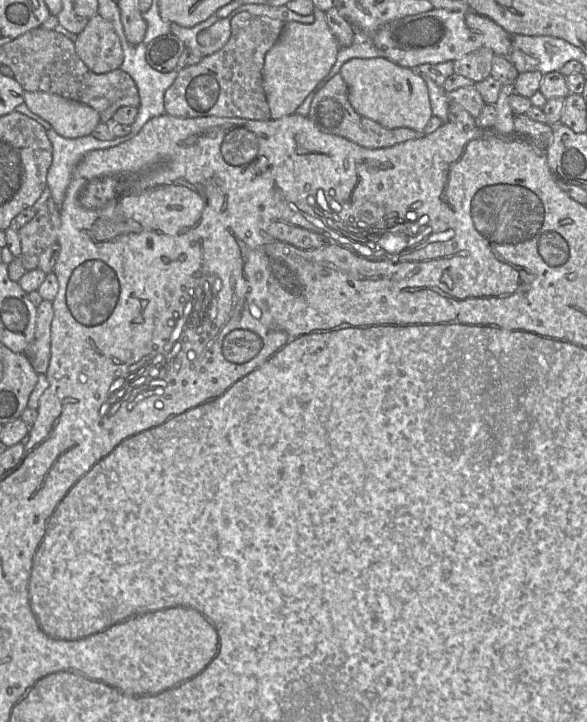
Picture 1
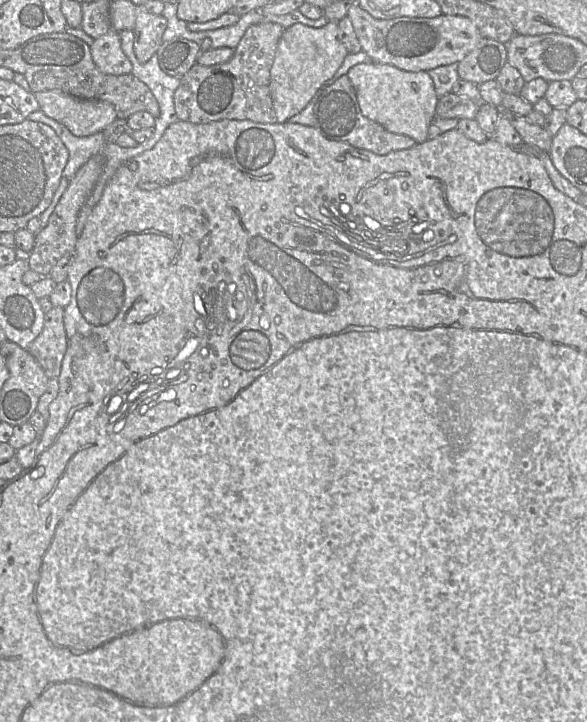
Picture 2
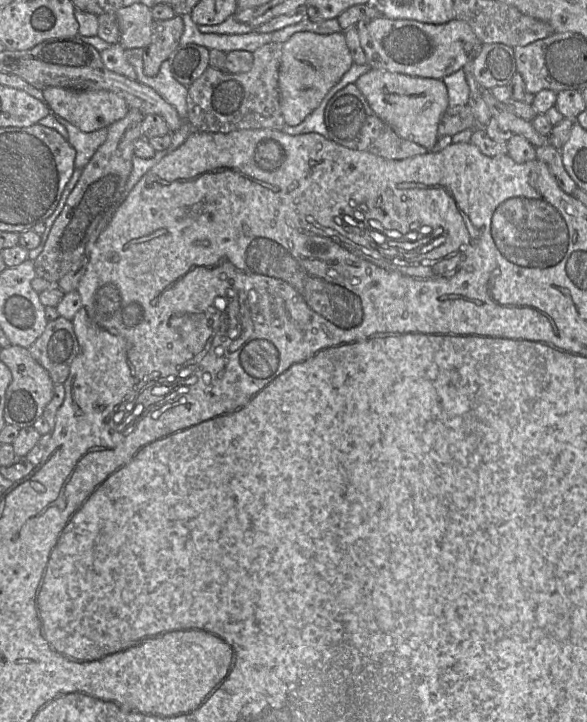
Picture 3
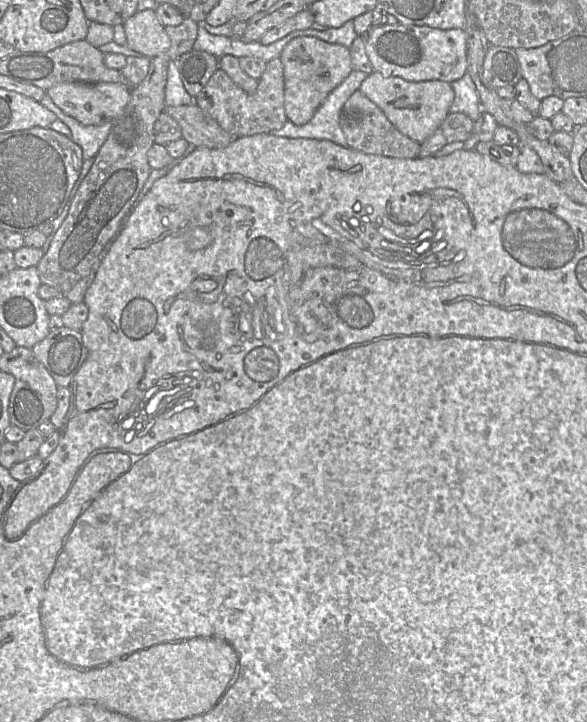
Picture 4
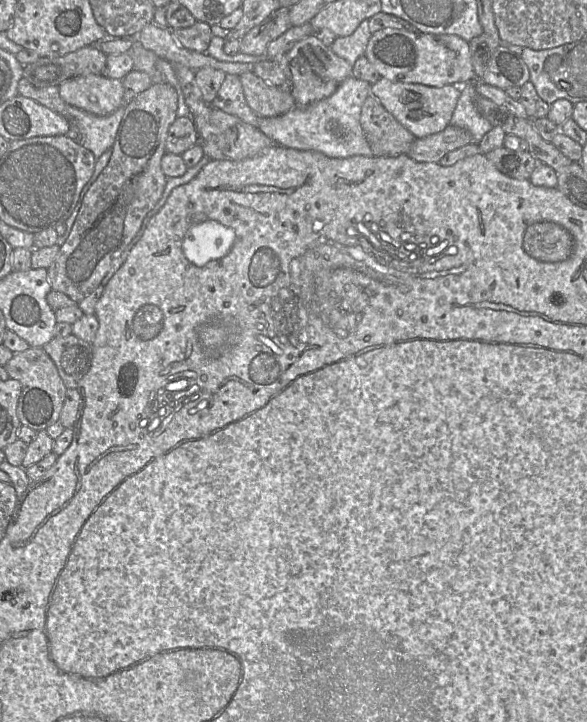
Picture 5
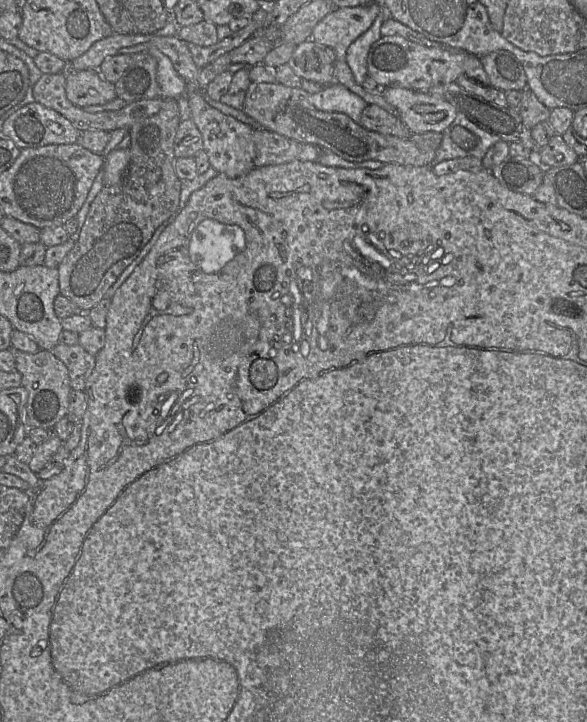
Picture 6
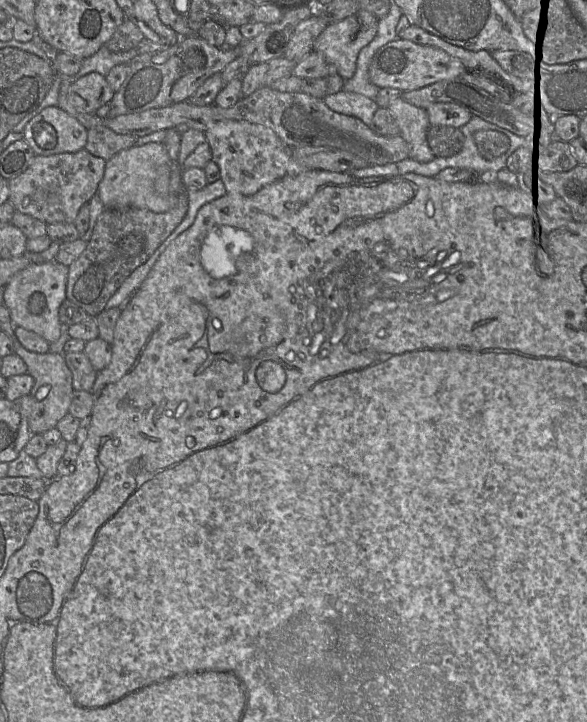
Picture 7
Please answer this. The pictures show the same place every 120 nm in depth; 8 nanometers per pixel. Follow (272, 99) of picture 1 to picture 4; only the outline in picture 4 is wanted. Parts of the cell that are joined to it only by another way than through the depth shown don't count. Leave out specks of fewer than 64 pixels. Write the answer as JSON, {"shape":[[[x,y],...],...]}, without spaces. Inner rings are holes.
{"shape":[[[314,36],[291,40],[280,57],[284,66],[285,111],[296,125],[308,123],[328,95],[353,71],[350,48]]]}

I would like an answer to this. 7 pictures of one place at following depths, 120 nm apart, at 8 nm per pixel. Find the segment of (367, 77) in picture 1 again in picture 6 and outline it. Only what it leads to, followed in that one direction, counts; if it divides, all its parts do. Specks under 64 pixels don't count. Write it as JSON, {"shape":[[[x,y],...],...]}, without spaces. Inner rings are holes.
{"shape":[[[390,87],[383,96],[397,109],[397,115],[413,134],[429,131],[443,133],[458,113],[445,99],[426,91]]]}

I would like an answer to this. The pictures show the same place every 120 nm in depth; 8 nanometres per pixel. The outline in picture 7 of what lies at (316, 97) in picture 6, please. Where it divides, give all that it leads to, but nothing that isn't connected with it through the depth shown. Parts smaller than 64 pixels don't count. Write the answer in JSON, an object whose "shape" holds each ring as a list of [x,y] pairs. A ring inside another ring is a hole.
{"shape":[[[344,89],[327,95],[323,101],[333,111],[356,117],[367,126],[370,126],[373,116],[379,108],[375,100]]]}

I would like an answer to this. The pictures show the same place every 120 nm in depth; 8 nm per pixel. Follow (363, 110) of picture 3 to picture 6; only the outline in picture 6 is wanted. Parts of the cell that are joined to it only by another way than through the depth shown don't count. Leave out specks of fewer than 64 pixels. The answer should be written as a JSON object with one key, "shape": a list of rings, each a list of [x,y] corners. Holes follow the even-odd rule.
{"shape":[[[369,104],[363,111],[360,124],[368,130],[400,138],[411,138],[413,133],[397,114],[390,113],[376,104]]]}

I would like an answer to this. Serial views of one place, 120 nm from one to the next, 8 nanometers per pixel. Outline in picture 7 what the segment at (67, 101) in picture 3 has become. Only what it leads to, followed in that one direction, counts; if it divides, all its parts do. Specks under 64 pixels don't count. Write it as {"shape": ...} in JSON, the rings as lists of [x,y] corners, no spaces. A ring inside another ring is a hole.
{"shape":[[[91,72],[75,79],[69,88],[69,100],[80,112],[96,114],[105,104],[110,104],[115,91],[105,76]]]}

